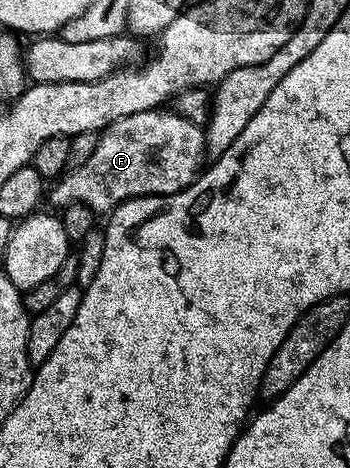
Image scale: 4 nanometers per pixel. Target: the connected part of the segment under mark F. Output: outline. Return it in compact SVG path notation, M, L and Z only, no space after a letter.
M152 108L139 114L127 114L127 118L119 118L101 129L91 158L87 158L83 166L68 169L48 189L47 200L57 210L82 204L95 214L108 214L131 198L181 192L197 179L206 160L202 125L172 110Z

